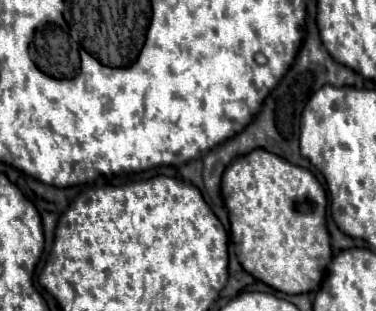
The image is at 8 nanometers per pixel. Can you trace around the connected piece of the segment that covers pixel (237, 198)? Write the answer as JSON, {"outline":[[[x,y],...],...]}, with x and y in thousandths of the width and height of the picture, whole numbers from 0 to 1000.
{"outline":[[[670,479],[649,505],[633,505],[606,531],[590,569],[590,633],[612,691],[612,743],[622,807],[638,833],[638,852],[691,897],[697,910],[729,923],[734,936],[782,949],[824,942],[851,923],[867,852],[883,833],[878,756],[867,736],[867,614],[846,576],[809,537],[777,531],[707,479]]]}

